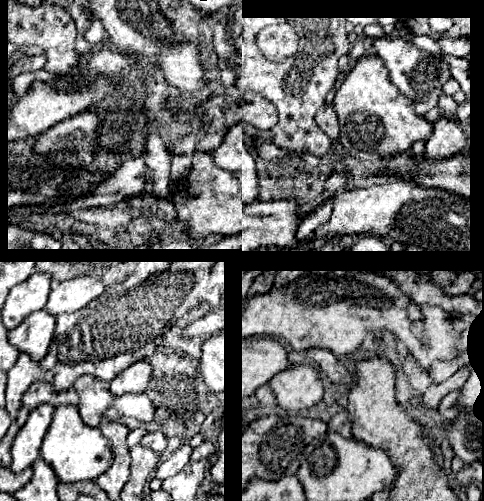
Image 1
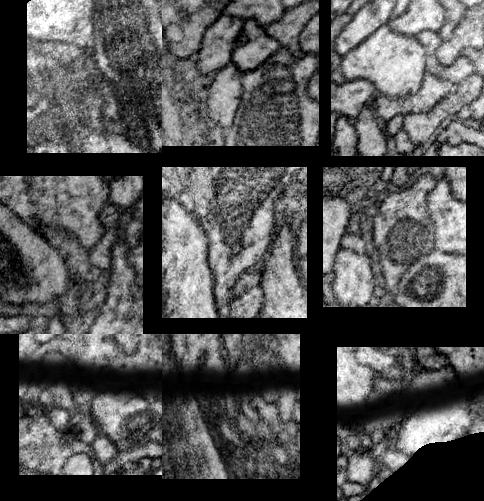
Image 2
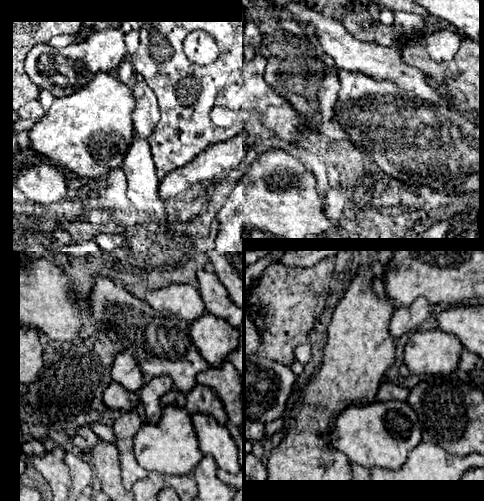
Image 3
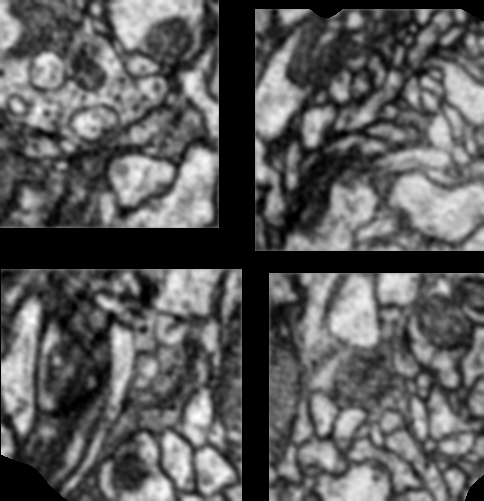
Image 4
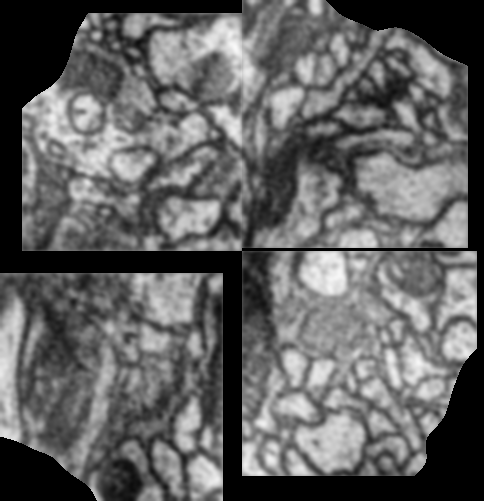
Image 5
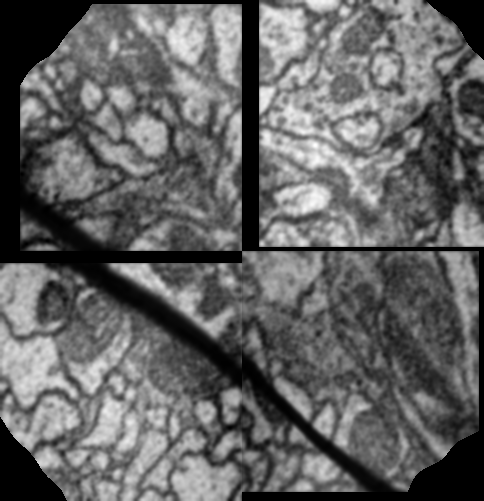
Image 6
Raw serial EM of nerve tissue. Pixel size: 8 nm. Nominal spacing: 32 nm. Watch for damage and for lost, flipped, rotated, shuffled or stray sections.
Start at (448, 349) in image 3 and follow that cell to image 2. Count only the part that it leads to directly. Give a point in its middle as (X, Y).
(354, 281)

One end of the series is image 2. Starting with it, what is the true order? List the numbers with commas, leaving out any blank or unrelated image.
2, 1, 4, 5, 6, 3

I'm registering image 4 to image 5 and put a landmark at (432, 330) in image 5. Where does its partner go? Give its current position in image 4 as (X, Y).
(461, 386)

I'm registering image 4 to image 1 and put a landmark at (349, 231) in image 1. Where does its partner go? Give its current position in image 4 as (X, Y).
(282, 134)

